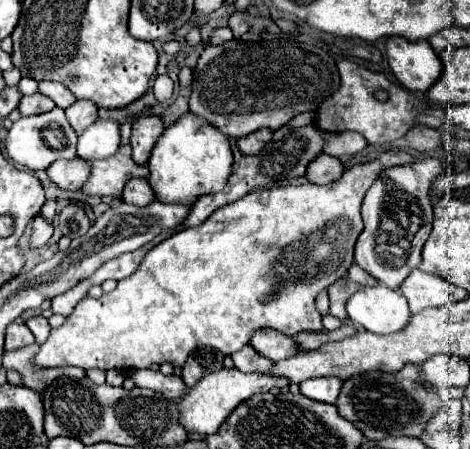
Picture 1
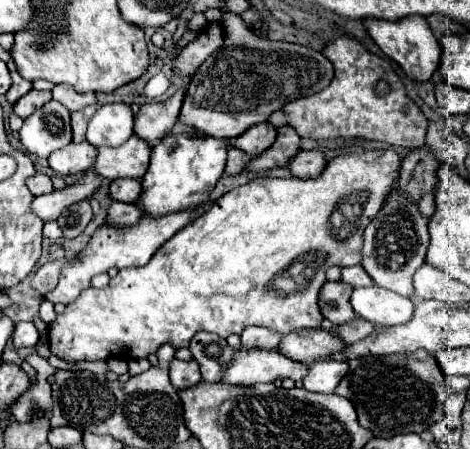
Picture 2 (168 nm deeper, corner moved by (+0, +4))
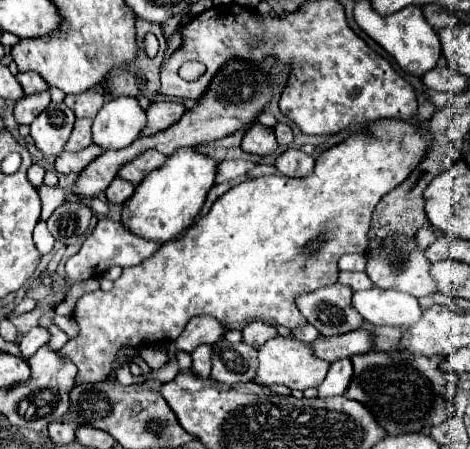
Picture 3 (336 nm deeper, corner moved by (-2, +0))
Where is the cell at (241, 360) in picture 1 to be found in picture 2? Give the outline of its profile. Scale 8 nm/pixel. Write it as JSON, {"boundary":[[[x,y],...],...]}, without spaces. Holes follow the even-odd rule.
{"boundary":[[[247,327],[241,333],[243,349],[275,349],[279,345],[281,333],[273,333],[265,327]]]}

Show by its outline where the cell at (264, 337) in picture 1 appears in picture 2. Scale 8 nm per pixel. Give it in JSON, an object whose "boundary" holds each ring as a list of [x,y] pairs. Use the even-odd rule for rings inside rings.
{"boundary":[[[301,329],[281,335],[281,343],[277,347],[279,353],[293,361],[301,361],[311,365],[321,359],[329,359],[331,353],[341,351],[345,343],[337,339],[331,331],[323,329]]]}

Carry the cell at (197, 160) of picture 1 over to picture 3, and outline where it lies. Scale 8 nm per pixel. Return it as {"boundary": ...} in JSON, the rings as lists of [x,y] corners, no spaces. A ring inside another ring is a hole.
{"boundary":[[[179,149],[173,153],[163,167],[151,171],[137,187],[133,197],[123,203],[121,223],[143,239],[153,239],[157,243],[165,243],[181,235],[193,219],[199,215],[209,189],[215,183],[217,163],[193,149]]]}

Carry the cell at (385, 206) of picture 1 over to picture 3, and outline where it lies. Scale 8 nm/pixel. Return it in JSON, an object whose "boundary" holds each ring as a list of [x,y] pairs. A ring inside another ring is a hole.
{"boundary":[[[401,235],[385,239],[377,257],[371,257],[371,259],[367,257],[367,275],[377,287],[405,291],[413,297],[425,297],[435,293],[435,281],[429,275],[429,267],[431,267],[431,261],[421,251],[417,251],[415,239],[407,239]]]}

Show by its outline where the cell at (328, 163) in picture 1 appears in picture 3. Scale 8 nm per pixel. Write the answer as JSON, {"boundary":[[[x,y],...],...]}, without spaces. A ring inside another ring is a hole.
{"boundary":[[[287,149],[275,161],[277,171],[287,177],[307,177],[313,173],[313,165],[315,165],[315,159],[303,153],[301,149]]]}

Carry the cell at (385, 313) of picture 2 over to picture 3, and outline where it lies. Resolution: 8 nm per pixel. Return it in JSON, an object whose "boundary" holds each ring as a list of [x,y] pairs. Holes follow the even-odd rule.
{"boundary":[[[373,283],[373,288],[367,289],[367,291],[355,291],[353,293],[353,307],[363,315],[363,319],[371,325],[395,325],[395,327],[413,327],[425,309],[433,307],[428,305],[426,308],[422,307],[422,304],[429,301],[436,301],[437,283],[435,287],[435,293],[431,295],[425,295],[425,297],[411,297],[411,295],[403,295],[401,291],[391,291],[391,289],[381,289]]]}

